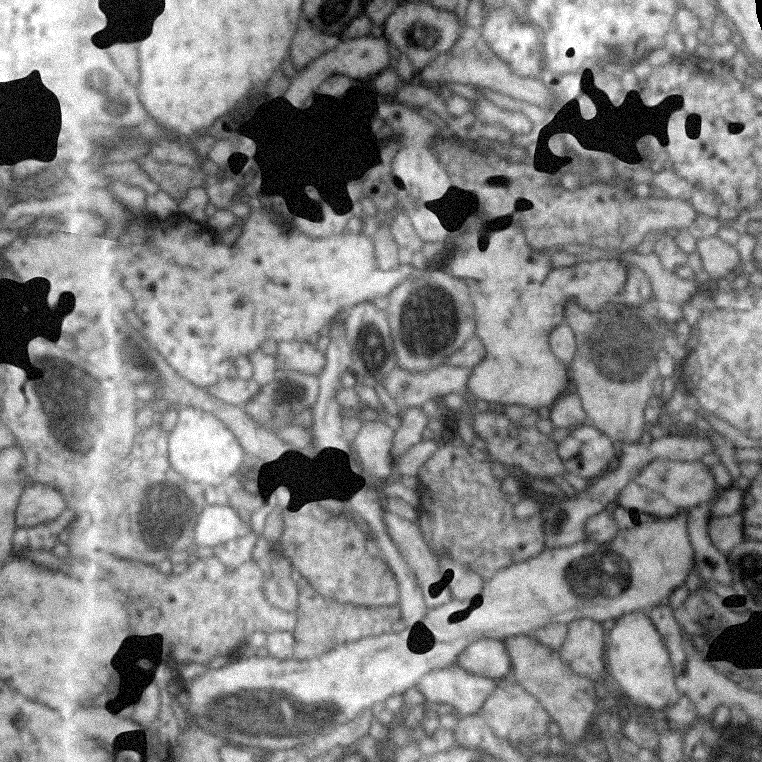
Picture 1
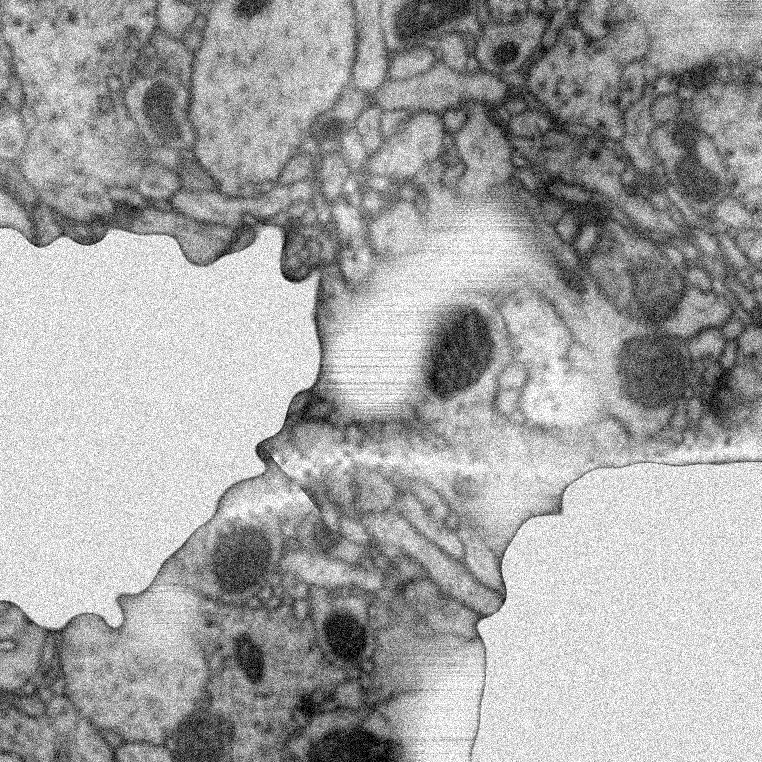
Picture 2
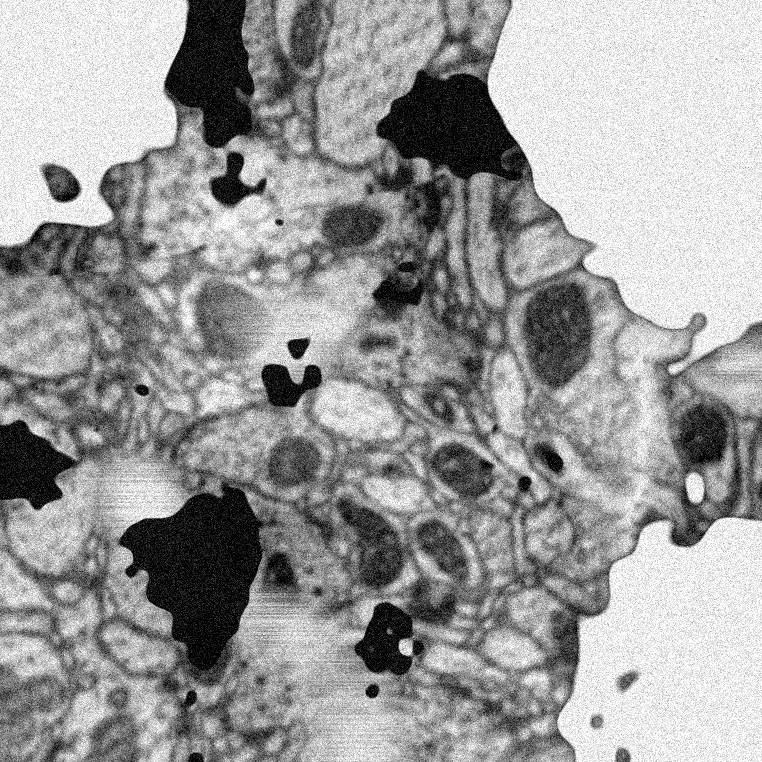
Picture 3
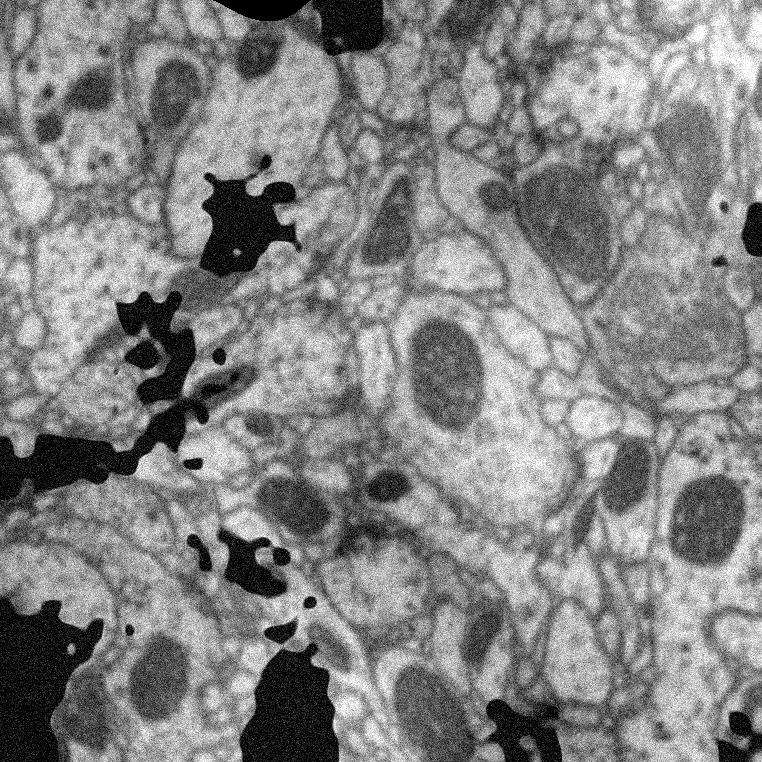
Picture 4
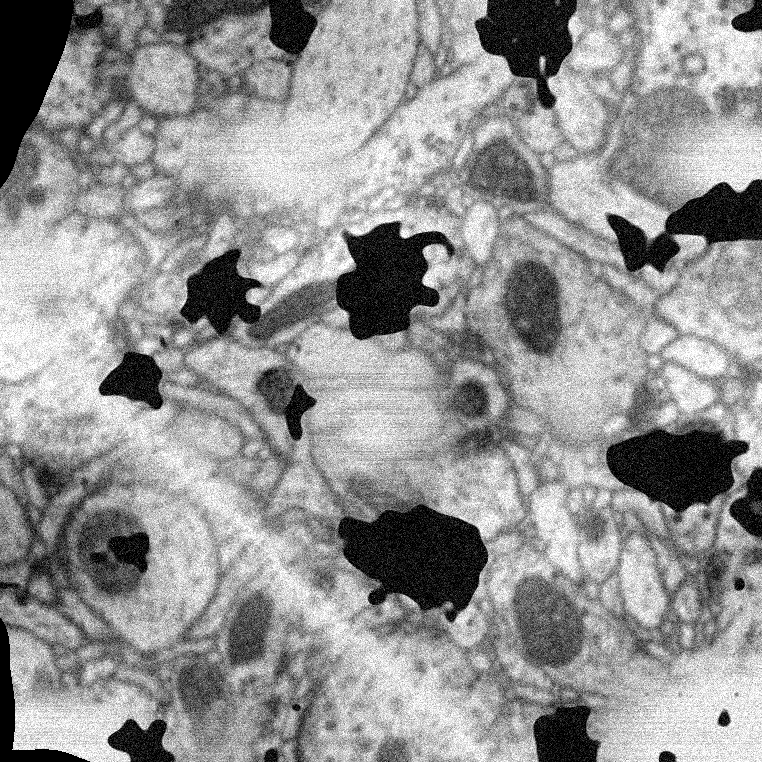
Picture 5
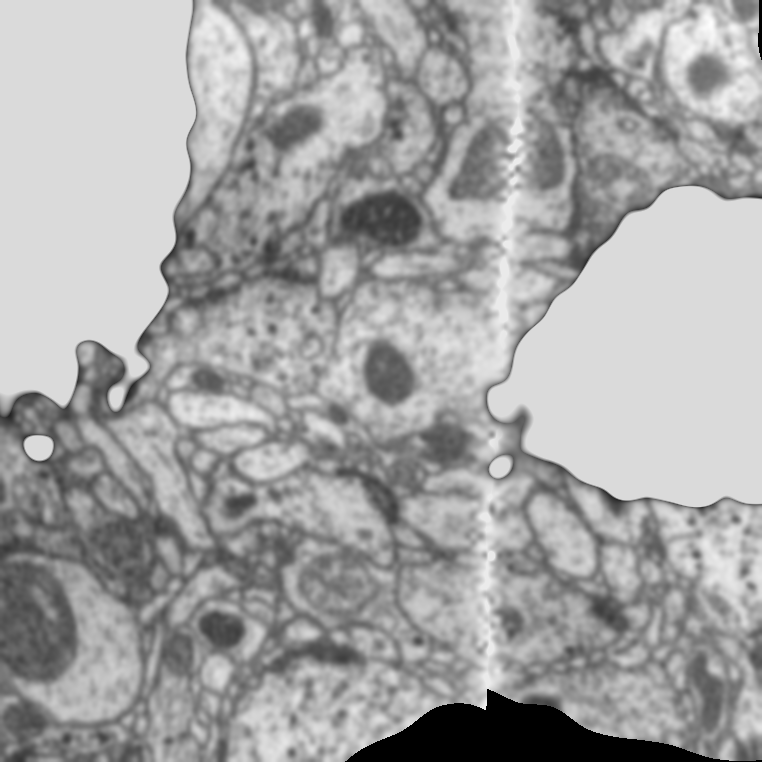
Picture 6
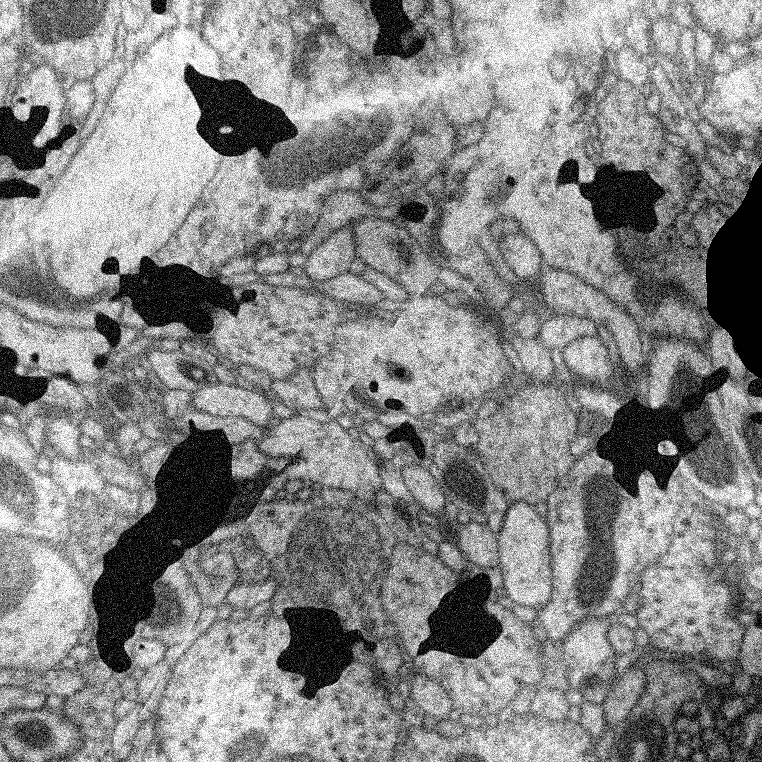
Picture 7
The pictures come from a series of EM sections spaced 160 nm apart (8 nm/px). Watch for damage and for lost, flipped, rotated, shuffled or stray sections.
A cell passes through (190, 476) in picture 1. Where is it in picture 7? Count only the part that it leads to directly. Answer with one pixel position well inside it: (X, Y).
(225, 400)

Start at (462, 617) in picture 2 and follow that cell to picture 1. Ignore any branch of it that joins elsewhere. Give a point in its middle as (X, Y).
(332, 554)

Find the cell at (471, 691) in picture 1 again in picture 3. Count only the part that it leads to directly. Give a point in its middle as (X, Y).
(439, 657)

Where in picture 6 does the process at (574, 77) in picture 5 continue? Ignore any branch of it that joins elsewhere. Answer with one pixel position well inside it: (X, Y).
(387, 10)

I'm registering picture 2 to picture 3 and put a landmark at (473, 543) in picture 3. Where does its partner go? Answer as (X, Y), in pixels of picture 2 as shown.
(392, 576)

